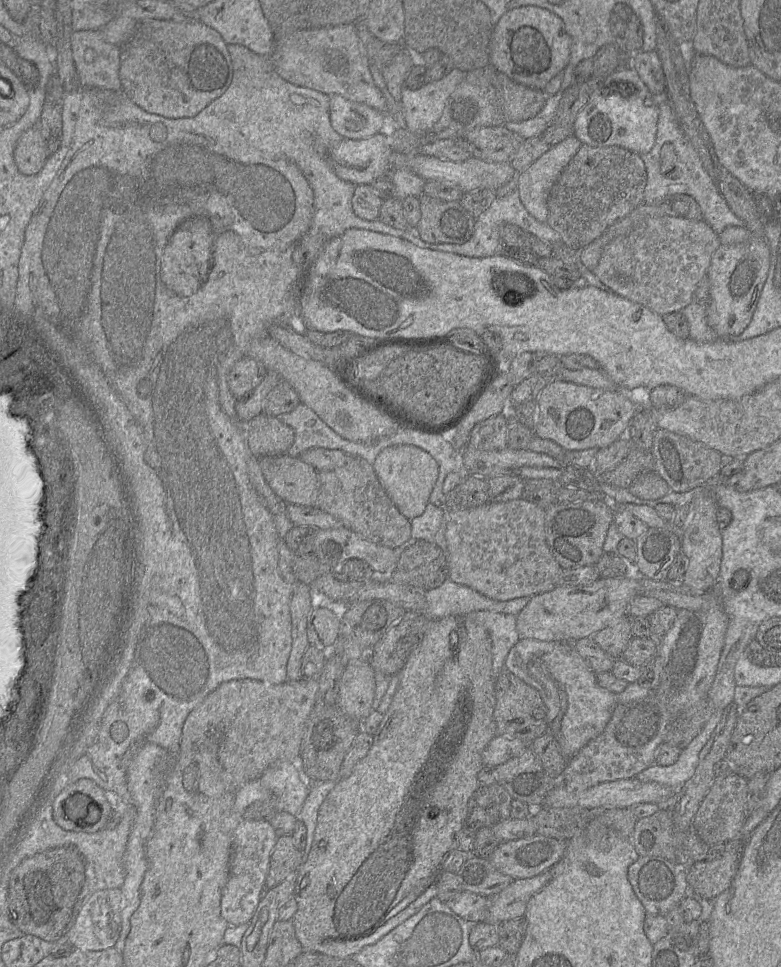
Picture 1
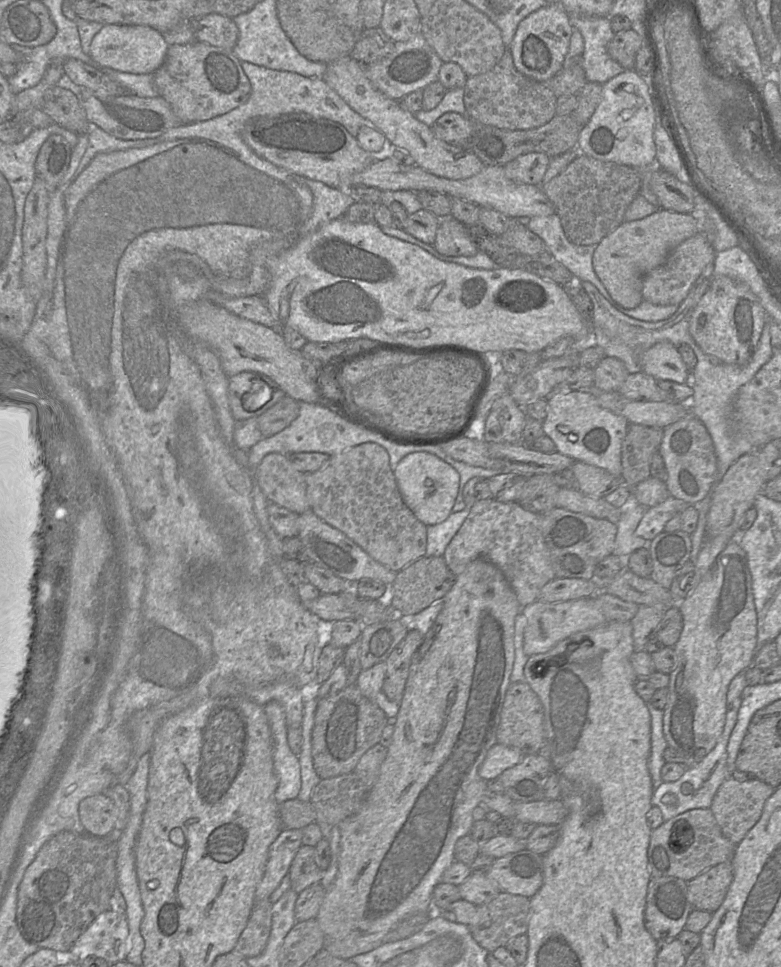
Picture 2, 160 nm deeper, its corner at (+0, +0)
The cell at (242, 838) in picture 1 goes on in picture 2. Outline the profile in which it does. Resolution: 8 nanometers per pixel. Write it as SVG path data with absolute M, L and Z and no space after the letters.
M283 829L269 849L262 880L255 892L255 902L268 899L288 874L291 863L302 846L303 829Z

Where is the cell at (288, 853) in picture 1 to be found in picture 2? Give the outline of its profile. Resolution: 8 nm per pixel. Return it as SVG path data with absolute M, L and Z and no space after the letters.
M302 845L297 851L289 872L291 887L296 893L300 893L306 888L320 884L323 871L315 862L315 848Z

